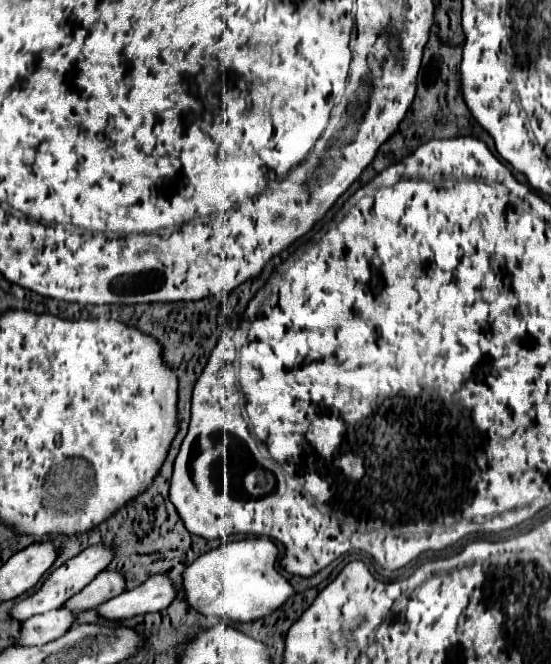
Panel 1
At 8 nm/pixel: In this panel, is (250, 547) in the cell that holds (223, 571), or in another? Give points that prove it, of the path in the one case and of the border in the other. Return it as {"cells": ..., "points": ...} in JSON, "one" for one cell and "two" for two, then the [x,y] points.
{"cells":"one","points":[[236,560]]}

